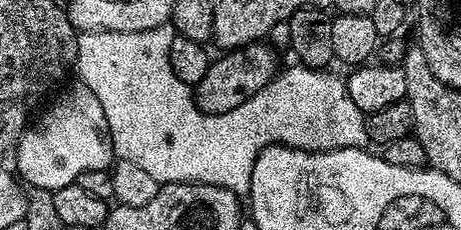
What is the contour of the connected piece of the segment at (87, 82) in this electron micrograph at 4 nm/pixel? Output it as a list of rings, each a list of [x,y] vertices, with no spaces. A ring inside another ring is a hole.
[[[167,23],[151,30],[139,30],[138,32],[83,32],[77,37],[75,72],[81,75],[80,83],[84,87],[89,88],[91,94],[95,94],[95,98],[99,100],[99,106],[103,106],[103,114],[107,118],[107,126],[109,127],[109,137],[113,143],[114,157],[117,160],[135,162],[135,166],[140,166],[142,170],[147,170],[147,174],[151,174],[151,178],[155,178],[158,185],[214,184],[215,186],[223,186],[227,190],[238,194],[248,193],[253,167],[261,151],[270,146],[292,148],[297,144],[297,108],[305,108],[305,120],[301,120],[301,132],[305,132],[305,136],[301,136],[301,140],[305,140],[305,144],[309,144],[309,152],[330,152],[340,148],[365,148],[370,143],[369,121],[366,113],[361,112],[359,106],[355,106],[355,102],[351,102],[349,91],[345,88],[345,80],[342,77],[337,77],[333,70],[306,68],[300,62],[294,63],[294,68],[289,68],[286,72],[285,69],[278,71],[277,75],[273,77],[273,81],[263,90],[259,90],[259,94],[247,98],[247,102],[243,102],[243,106],[235,106],[235,110],[227,110],[219,114],[203,111],[197,104],[194,89],[180,80],[175,74],[175,70],[171,70],[169,51],[171,50],[171,42],[174,35],[172,23]],[[305,84],[309,84],[309,96],[305,96],[305,104],[289,104],[289,88],[305,88]]]

